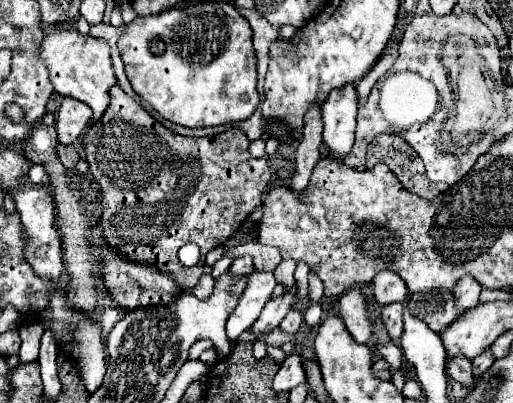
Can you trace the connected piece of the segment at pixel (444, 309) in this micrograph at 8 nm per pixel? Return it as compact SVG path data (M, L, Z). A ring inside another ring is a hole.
M416 292L410 294L408 306L412 316L426 322L438 334L456 320L454 296L450 292Z

